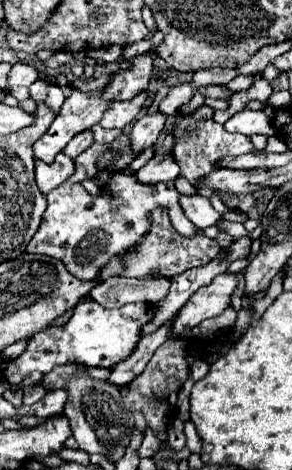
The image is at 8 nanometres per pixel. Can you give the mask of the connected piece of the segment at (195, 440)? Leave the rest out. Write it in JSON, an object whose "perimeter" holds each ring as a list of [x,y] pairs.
{"perimeter":[[[189,420],[184,423],[186,447],[191,453],[201,453],[203,442],[196,432],[194,424]]]}

